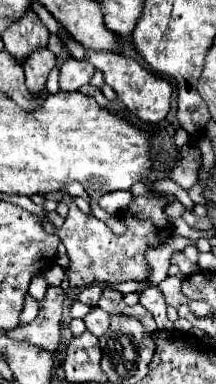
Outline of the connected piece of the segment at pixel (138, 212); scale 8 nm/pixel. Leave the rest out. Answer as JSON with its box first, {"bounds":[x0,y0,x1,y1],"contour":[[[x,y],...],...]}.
{"bounds":[57,196,173,288],"contour":[[[137,196],[120,216],[120,220],[127,226],[127,232],[123,236],[115,236],[105,222],[97,220],[95,216],[83,214],[75,204],[71,204],[65,224],[57,230],[71,258],[71,266],[67,268],[71,288],[147,280],[149,272],[143,252],[147,248],[155,248],[163,244],[173,234],[173,224],[165,216],[163,208],[165,208],[165,200],[153,196]]]}

